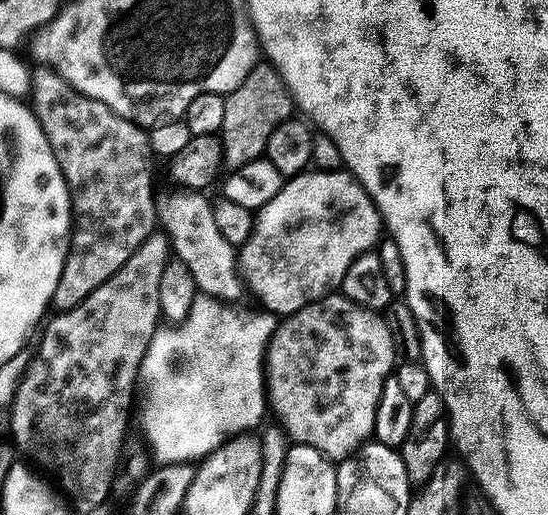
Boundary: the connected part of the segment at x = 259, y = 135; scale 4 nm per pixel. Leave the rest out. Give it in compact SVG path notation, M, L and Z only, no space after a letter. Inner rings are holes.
M258 63L243 79L235 91L231 91L225 99L227 111L223 114L223 127L220 137L230 162L241 163L256 161L267 147L267 139L271 139L271 131L279 127L279 123L290 120L294 116L295 106L289 89L277 70L268 63Z

